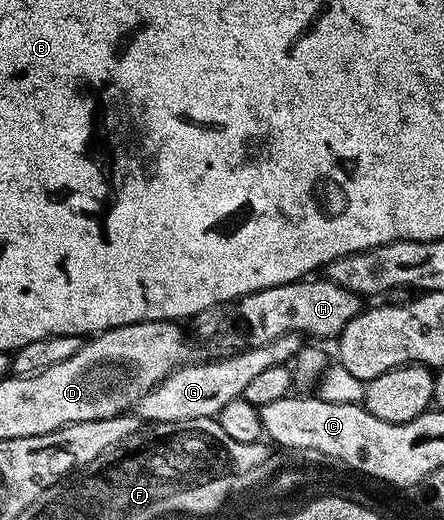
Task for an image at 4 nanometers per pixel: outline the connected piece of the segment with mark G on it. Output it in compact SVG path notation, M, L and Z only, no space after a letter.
M288 334L271 340L271 344L266 346L252 346L249 350L240 350L237 354L214 357L214 362L179 366L137 402L136 417L145 424L217 418L221 410L231 404L231 400L244 395L247 384L251 384L251 380L258 378L266 368L292 363L302 345L302 335Z

